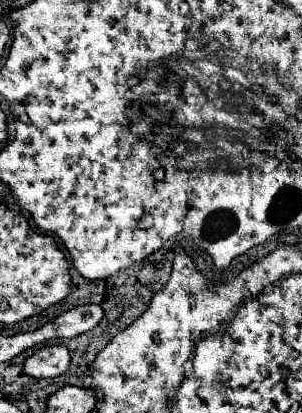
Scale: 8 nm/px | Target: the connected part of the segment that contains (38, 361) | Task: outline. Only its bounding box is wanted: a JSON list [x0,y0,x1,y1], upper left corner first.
[25,345,71,379]

